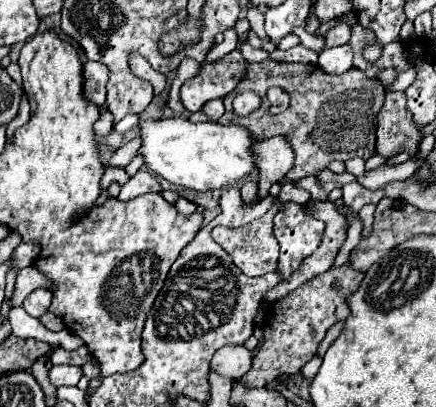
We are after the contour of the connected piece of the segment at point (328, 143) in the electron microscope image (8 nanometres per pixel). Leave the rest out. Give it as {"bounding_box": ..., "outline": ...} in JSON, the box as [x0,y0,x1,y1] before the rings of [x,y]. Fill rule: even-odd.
{"bounding_box":[218,60,384,182],"outline":[[[264,60],[258,64],[246,64],[246,76],[242,82],[224,98],[226,112],[218,120],[220,124],[238,124],[254,136],[254,140],[268,140],[272,136],[284,136],[294,150],[294,166],[286,174],[288,180],[296,182],[304,176],[316,176],[332,160],[346,162],[348,158],[364,158],[376,154],[376,116],[384,104],[384,86],[380,80],[368,78],[364,72],[350,68],[340,76],[330,76],[318,66],[310,64],[284,64]],[[270,86],[284,88],[292,102],[282,114],[268,112],[266,92]],[[244,90],[254,90],[262,98],[262,106],[250,116],[238,116],[232,110],[232,100]]]}

